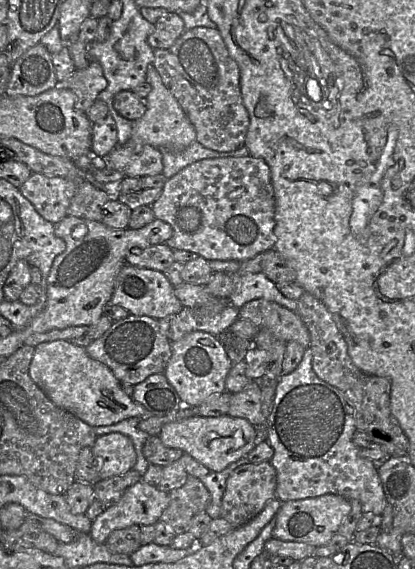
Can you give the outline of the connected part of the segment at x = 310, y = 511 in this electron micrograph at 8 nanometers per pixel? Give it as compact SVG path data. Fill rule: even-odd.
M335 494L287 501L282 503L280 510L276 514L276 524L272 536L284 541L302 542L319 547L330 541L350 512L350 501Z

